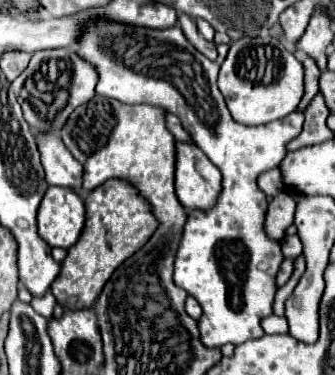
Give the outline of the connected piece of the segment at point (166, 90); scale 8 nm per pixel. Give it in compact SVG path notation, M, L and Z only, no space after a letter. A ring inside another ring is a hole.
M91 19L85 23L79 35L77 55L81 55L81 59L91 61L91 65L97 69L99 95L119 99L121 103L129 103L129 105L155 103L159 107L165 107L169 113L175 113L181 119L183 127L193 137L195 145L221 171L223 191L219 195L217 205L211 211L189 211L189 219L185 223L183 237L175 255L173 281L177 283L177 287L185 289L191 297L195 297L203 307L199 329L201 329L201 339L207 347L223 347L225 343L241 345L249 339L263 337L265 331L261 327L261 319L273 313L271 307L277 291L275 277L283 261L283 253L279 243L273 243L263 229L263 221L267 213L267 197L263 195L263 191L259 191L257 177L277 167L283 161L283 155L287 155L285 147L291 139L295 139L301 133L305 117L293 111L283 119L257 125L257 127L235 123L217 87L219 65L207 59L203 53L199 53L187 41L179 25L169 29L149 29L149 27L127 27L123 23L109 23L109 19Z

